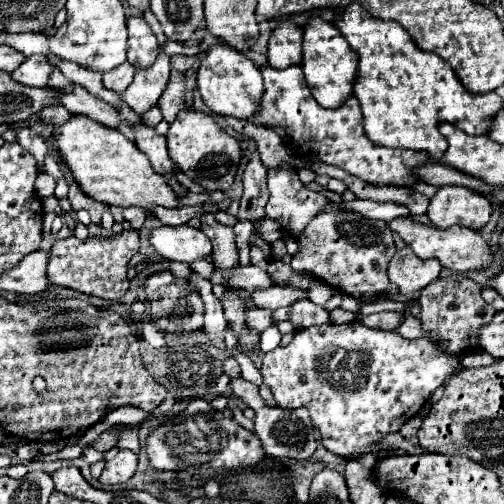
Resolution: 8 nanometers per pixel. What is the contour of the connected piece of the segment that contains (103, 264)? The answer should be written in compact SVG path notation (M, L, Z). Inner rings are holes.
M124 230L122 234L112 234L110 238L88 236L84 242L76 236L56 240L50 248L48 260L48 280L50 284L78 290L82 294L98 296L104 300L120 300L128 290L128 262L138 252L140 240L136 230Z

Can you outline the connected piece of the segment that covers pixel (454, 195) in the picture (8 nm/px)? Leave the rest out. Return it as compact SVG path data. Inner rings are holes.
M442 186L432 196L428 206L428 218L436 228L450 228L454 224L470 230L480 230L492 214L490 198L464 188L464 186Z

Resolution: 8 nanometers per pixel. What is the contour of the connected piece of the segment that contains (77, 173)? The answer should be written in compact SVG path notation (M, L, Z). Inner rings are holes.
M74 114L66 124L56 124L52 128L52 138L64 164L80 184L80 190L92 200L122 208L142 206L144 210L148 210L152 204L166 208L178 206L178 198L166 184L164 176L154 172L148 158L122 132L104 128L86 116Z

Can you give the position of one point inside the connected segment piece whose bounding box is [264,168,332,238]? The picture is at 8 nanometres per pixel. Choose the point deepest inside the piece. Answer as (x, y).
(291, 204)

